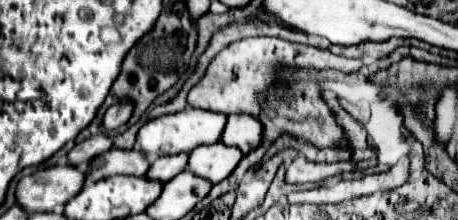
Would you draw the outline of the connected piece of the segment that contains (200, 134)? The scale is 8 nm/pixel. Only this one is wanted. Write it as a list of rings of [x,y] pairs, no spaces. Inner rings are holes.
[[[188,106],[182,112],[166,114],[166,116],[160,116],[160,118],[154,118],[154,120],[146,122],[138,132],[138,144],[140,144],[142,152],[146,152],[148,160],[152,160],[152,156],[192,152],[198,144],[218,142],[224,126],[226,126],[226,114],[210,112],[210,110],[196,110],[196,108]]]

